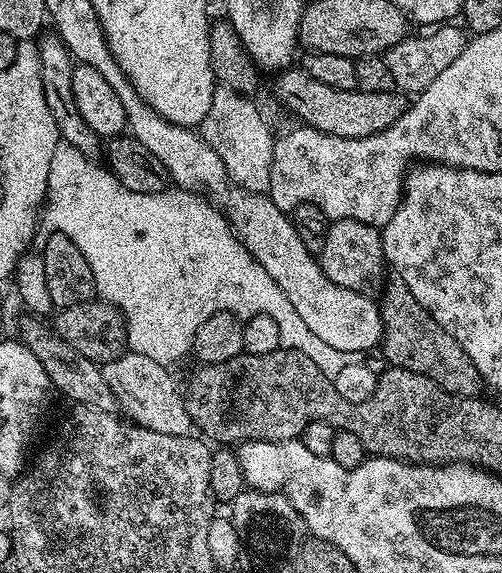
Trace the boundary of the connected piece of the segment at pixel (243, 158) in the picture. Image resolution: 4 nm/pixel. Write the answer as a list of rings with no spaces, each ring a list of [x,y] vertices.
[[[218,86],[213,92],[211,113],[207,113],[203,124],[203,136],[222,158],[234,184],[249,191],[265,193],[273,170],[275,135],[269,132],[260,109],[252,102],[254,100],[250,96],[241,95],[231,87]]]

